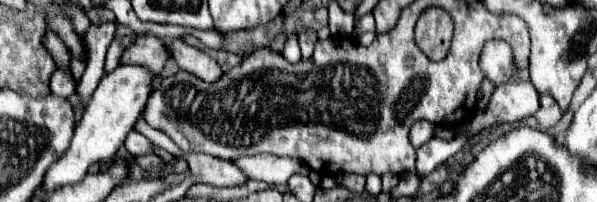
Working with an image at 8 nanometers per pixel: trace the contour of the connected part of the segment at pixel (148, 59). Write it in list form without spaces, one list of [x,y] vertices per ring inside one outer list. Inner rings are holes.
[[[138,34],[136,42],[130,44],[120,56],[120,64],[136,64],[148,68],[154,74],[154,88],[162,80],[162,68],[168,60],[172,60],[168,46],[154,34]]]

